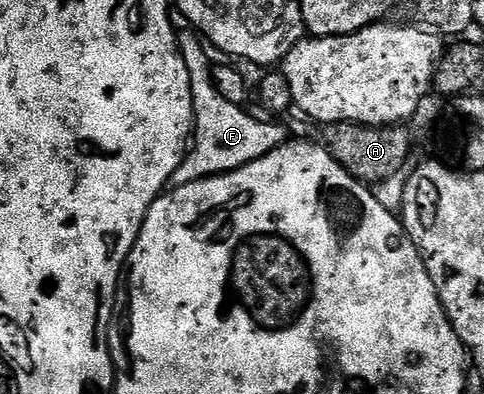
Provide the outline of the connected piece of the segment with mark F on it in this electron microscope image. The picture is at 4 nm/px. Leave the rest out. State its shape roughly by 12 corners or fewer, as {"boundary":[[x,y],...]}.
{"boundary":[[194,30],[178,32],[193,138],[172,188],[241,169],[288,142],[282,122],[225,101]]}

